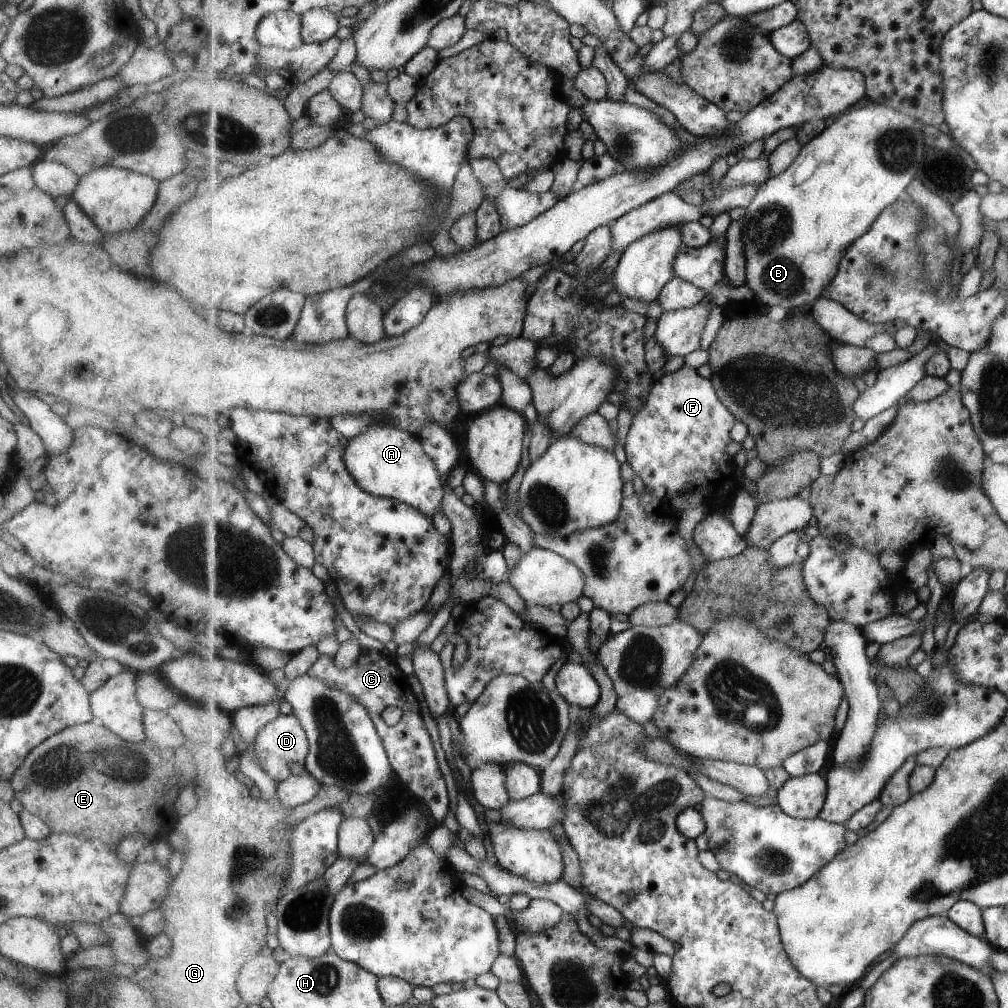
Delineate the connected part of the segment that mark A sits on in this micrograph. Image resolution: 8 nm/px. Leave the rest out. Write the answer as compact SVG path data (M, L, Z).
M373 423L349 439L346 463L361 488L372 495L410 504L433 518L442 506L446 492L438 465L425 452L421 439L406 430Z

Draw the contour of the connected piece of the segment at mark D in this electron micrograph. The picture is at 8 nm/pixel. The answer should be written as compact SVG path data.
M293 712L290 715L281 713L279 718L266 724L254 740L256 742L256 757L261 761L265 770L278 782L289 778L289 764L297 762L303 766L310 751L310 740L302 721Z

